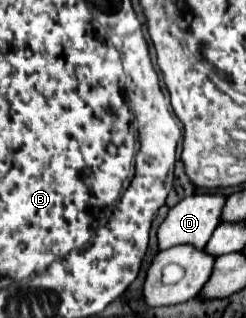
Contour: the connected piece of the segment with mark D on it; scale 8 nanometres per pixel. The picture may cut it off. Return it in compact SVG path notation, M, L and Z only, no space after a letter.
M193 193L179 201L157 229L159 251L175 245L193 245L195 249L203 249L203 245L207 245L211 233L219 225L219 209L223 209L223 201L225 197L219 193Z

